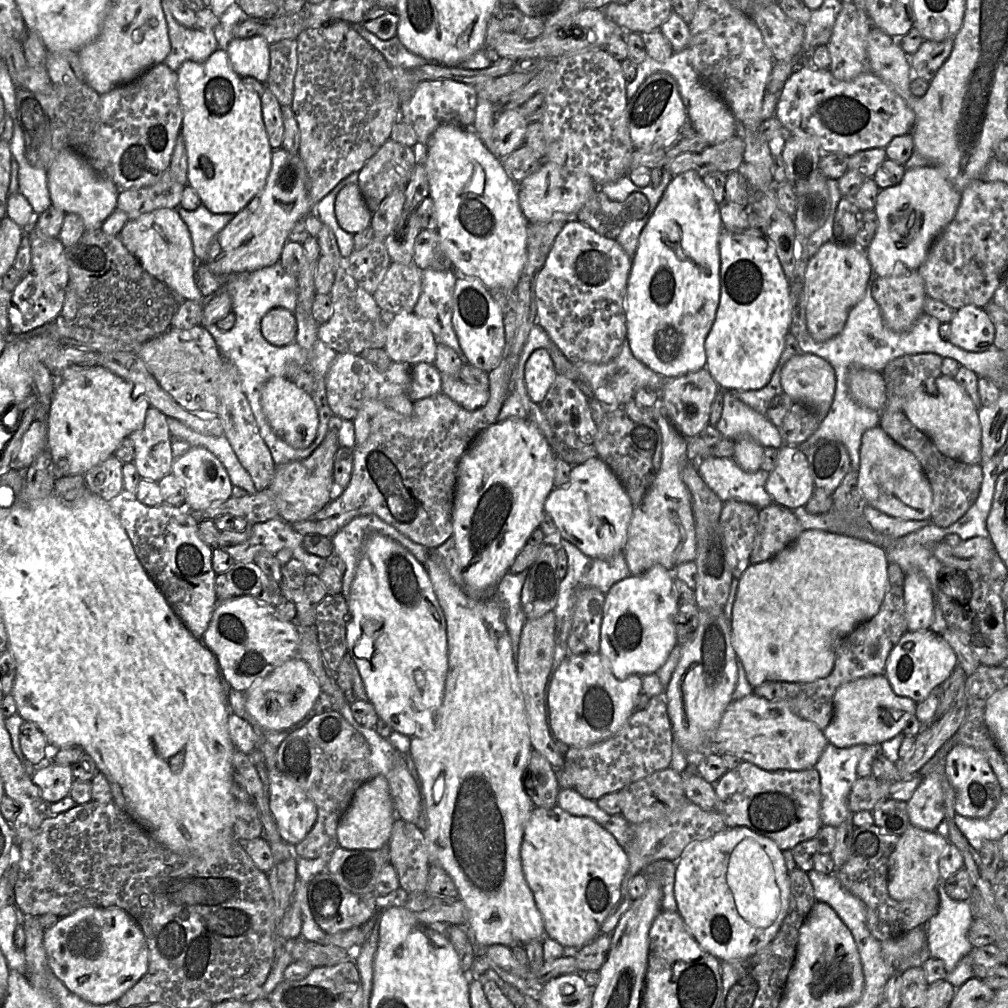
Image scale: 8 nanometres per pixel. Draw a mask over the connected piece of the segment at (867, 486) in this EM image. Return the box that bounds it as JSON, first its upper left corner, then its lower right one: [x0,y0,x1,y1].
[859,425,932,520]

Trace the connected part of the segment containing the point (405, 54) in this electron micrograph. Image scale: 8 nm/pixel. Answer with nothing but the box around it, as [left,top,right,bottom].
[353,24,430,70]

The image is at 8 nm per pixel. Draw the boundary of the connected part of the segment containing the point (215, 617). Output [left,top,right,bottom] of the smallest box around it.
[201,595,299,691]

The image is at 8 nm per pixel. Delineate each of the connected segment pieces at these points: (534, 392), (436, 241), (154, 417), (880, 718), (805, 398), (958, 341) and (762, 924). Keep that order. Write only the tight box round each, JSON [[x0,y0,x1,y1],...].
[[524,348,557,405],[413,229,453,271],[132,408,174,482],[823,675,917,747],[781,353,836,419],[949,307,995,352],[674,827,789,961]]

